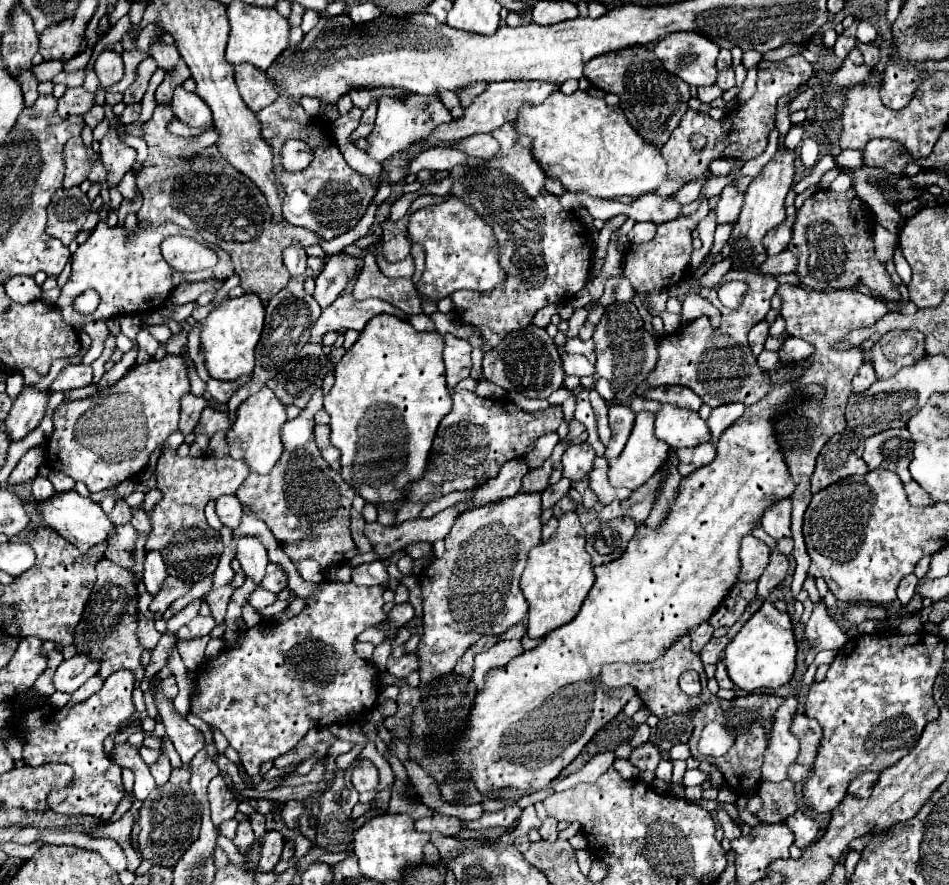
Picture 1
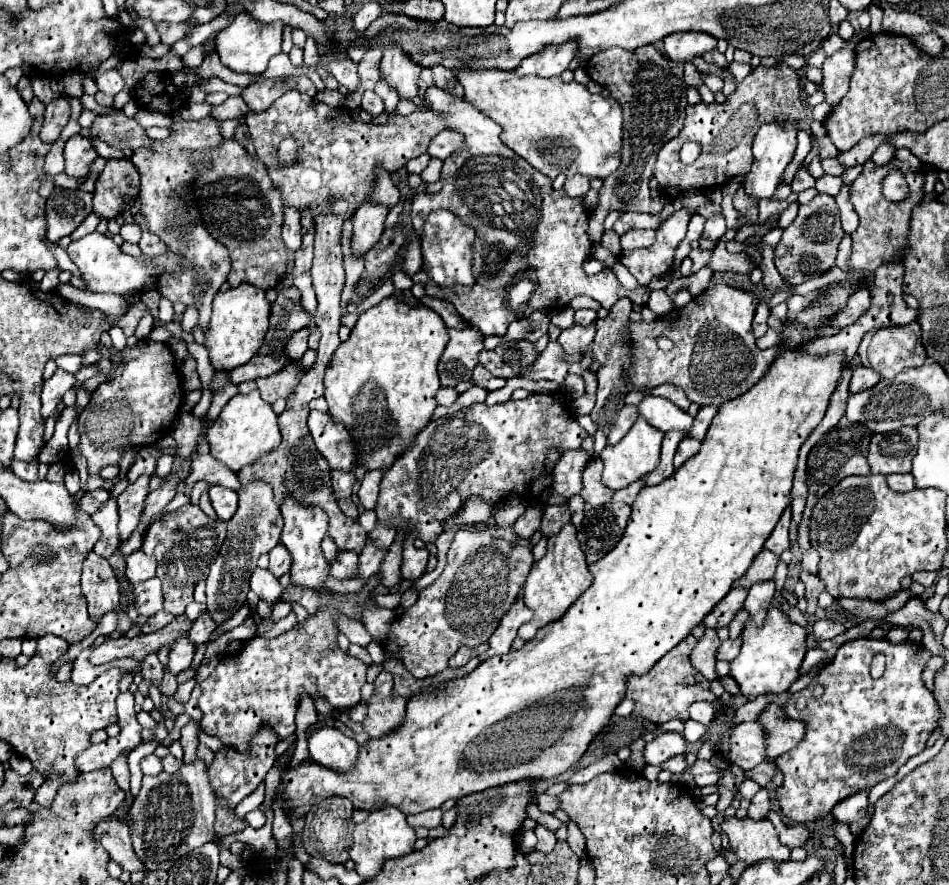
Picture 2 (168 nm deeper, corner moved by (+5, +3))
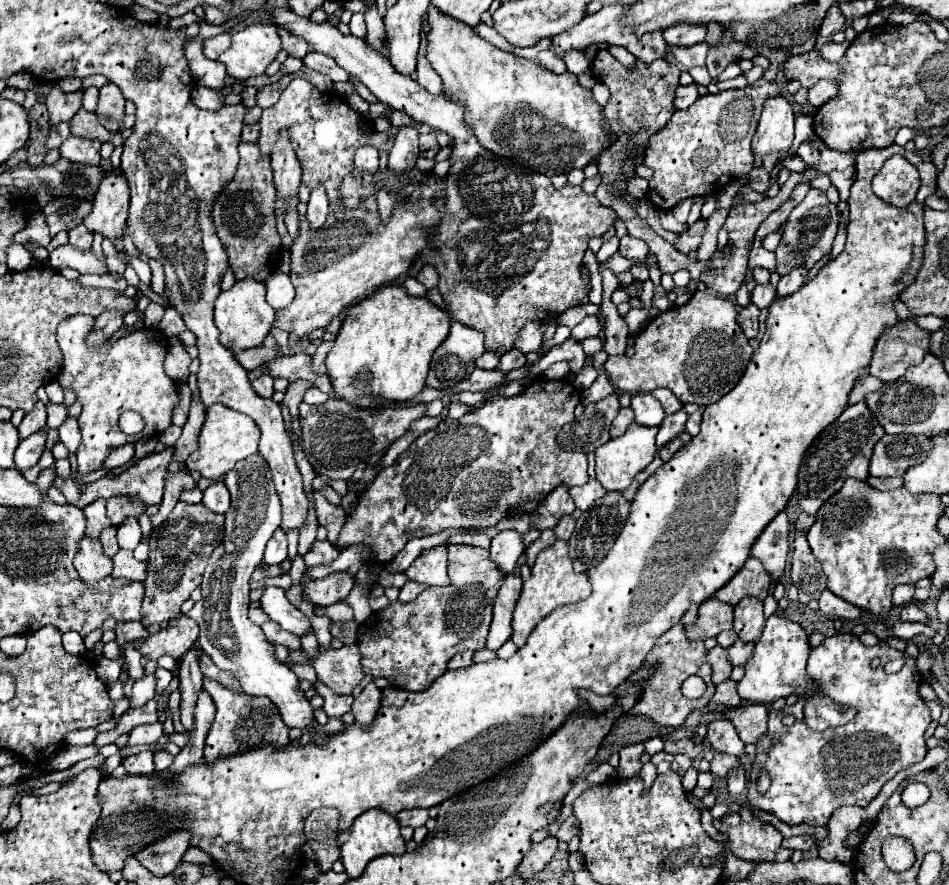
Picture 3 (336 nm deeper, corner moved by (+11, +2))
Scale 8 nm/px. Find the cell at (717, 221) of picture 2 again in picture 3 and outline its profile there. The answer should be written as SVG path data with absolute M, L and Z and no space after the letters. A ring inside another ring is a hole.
M697 221L695 227L691 227L691 231L687 231L685 235L679 235L679 241L675 243L675 249L679 253L685 253L689 255L691 251L695 251L701 243L701 237L703 237L703 229L705 229L705 223L703 221ZM697 227L697 229L695 229Z

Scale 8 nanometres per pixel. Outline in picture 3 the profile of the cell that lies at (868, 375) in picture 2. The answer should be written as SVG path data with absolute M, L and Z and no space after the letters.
M869 373L863 375L863 377L855 383L855 387L853 387L853 391L851 391L851 395L849 395L849 403L853 405L853 403L863 401L871 391L877 391L881 385L883 385L881 379L873 377L873 375L869 375Z

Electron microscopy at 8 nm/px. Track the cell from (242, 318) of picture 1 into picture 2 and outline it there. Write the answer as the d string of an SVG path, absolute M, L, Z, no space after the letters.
M243 284L239 288L231 288L227 292L219 292L215 296L215 300L213 300L211 322L209 322L207 332L205 332L205 348L209 352L211 366L215 370L233 370L235 366L247 364L257 354L257 350L261 348L263 336L267 332L267 326L269 326L269 300L265 298L263 290L255 290L255 286Z

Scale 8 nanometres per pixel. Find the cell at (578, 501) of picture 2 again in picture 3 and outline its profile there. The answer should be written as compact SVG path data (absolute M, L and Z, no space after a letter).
M565 515L565 519L561 519L561 523L559 523L559 525L557 525L553 531L555 531L557 539L567 541L567 539L571 537L571 533L573 533L573 527L575 527L575 517Z

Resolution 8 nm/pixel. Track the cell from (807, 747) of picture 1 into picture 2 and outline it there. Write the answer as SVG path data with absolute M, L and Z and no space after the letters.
M773 702L763 710L759 722L767 726L767 734L771 738L771 742L767 742L767 756L771 760L795 748L805 736L805 722L789 718L785 710Z

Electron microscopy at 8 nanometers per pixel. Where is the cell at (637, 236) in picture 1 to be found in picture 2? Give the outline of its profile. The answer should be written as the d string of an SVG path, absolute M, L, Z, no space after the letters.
M631 228L621 236L621 246L623 250L633 250L633 248L647 248L655 242L655 230L639 230Z

